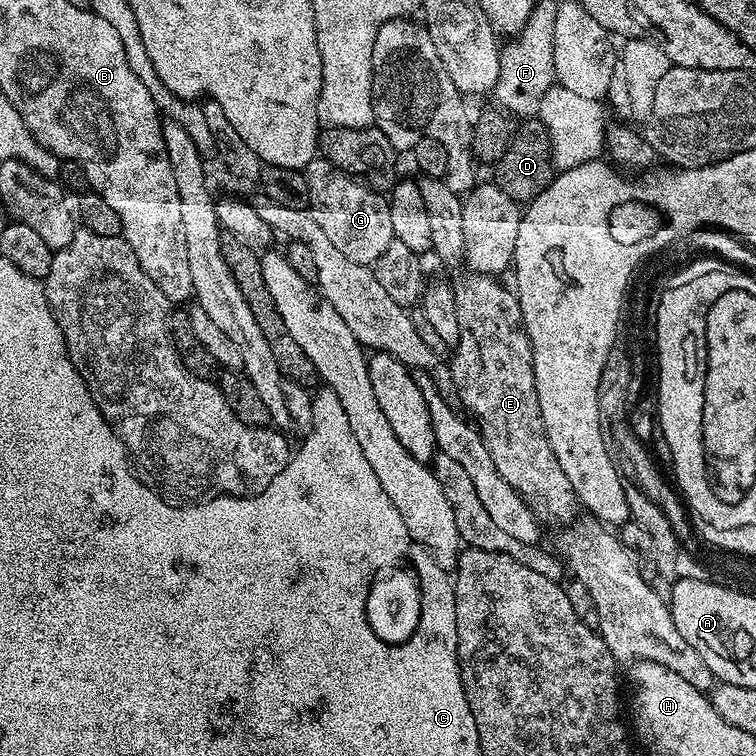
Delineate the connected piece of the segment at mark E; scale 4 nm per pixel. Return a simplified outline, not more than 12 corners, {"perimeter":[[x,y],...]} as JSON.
{"perimeter":[[451,281],[452,387],[541,521],[578,501],[550,438],[520,299]]}

